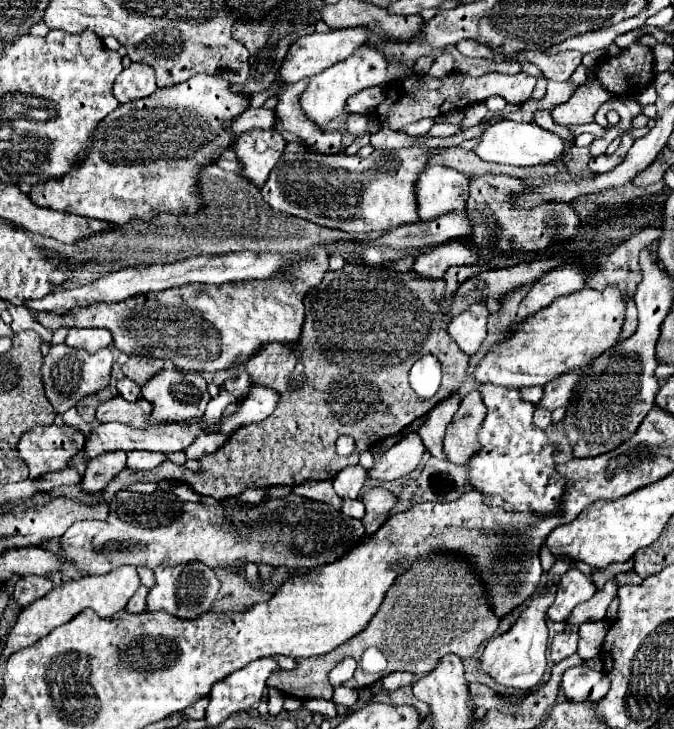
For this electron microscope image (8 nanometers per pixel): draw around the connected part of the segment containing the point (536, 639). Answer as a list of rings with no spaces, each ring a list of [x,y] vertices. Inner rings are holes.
[[[555,588],[535,594],[529,600],[529,606],[523,610],[521,618],[513,624],[513,628],[509,632],[501,634],[499,638],[489,640],[489,644],[483,650],[481,670],[485,670],[493,680],[503,684],[505,688],[515,688],[515,690],[523,690],[523,692],[535,688],[541,682],[541,678],[545,674],[545,666],[547,666],[545,650],[547,650],[549,630],[547,630],[547,622],[545,622],[545,612],[553,604],[553,600],[555,600]]]

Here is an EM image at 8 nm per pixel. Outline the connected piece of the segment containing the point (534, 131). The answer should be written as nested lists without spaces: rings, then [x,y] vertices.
[[[501,120],[485,130],[475,152],[487,162],[529,168],[529,166],[539,166],[539,164],[549,164],[549,162],[561,160],[565,154],[565,144],[567,144],[565,138],[561,138],[555,132],[543,130],[535,122],[533,124],[519,124],[513,120]]]

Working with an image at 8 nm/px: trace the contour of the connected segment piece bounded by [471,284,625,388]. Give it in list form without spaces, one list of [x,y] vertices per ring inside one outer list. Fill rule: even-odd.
[[[605,286],[603,290],[583,288],[571,296],[557,298],[551,306],[543,308],[535,316],[519,324],[517,330],[507,332],[505,338],[491,348],[491,352],[473,370],[471,378],[481,384],[501,384],[509,388],[545,386],[561,374],[579,370],[605,350],[615,346],[625,322],[625,296],[617,286]]]

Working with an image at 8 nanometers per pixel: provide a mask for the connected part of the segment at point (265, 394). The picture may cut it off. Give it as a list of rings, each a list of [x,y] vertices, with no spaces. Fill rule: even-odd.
[[[263,386],[251,388],[247,398],[241,402],[241,410],[237,414],[229,416],[229,418],[223,418],[219,430],[223,434],[231,434],[239,426],[265,420],[269,414],[273,414],[273,410],[277,406],[277,400],[279,400],[279,394],[269,390],[269,388],[263,388]]]

